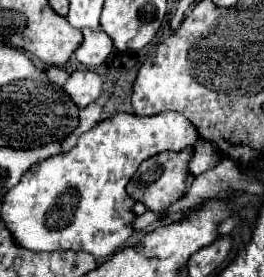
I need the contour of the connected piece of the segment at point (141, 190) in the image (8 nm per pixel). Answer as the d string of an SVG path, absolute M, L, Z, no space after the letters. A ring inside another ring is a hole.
M181 150L181 152L161 152L157 156L151 156L145 160L137 172L133 174L129 182L129 194L137 202L143 202L149 210L163 212L169 204L177 202L185 194L185 182L189 178L189 160L193 158L193 150Z

